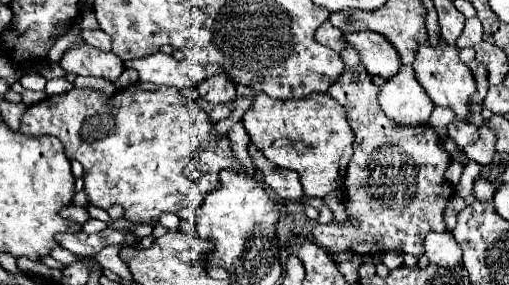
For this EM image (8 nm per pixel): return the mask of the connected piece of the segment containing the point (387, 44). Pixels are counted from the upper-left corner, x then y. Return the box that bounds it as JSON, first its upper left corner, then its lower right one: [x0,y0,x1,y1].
[345,31,399,79]

